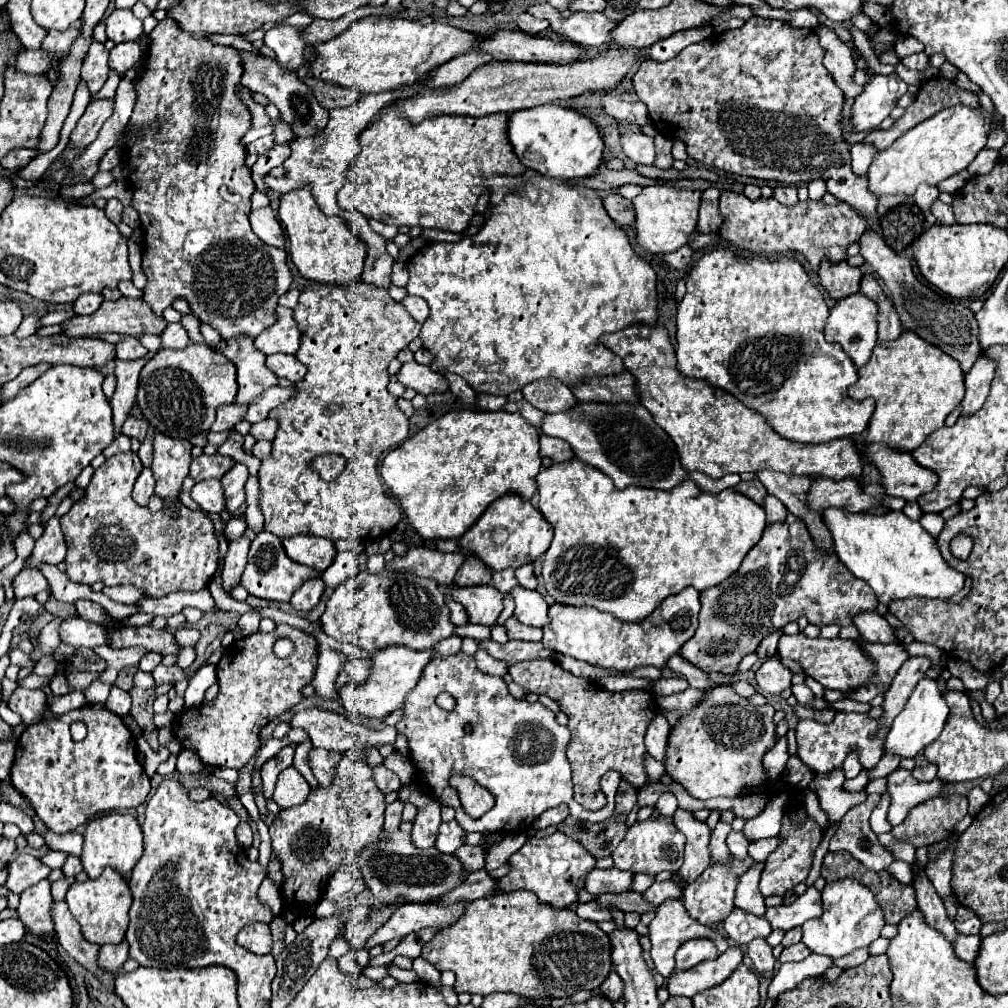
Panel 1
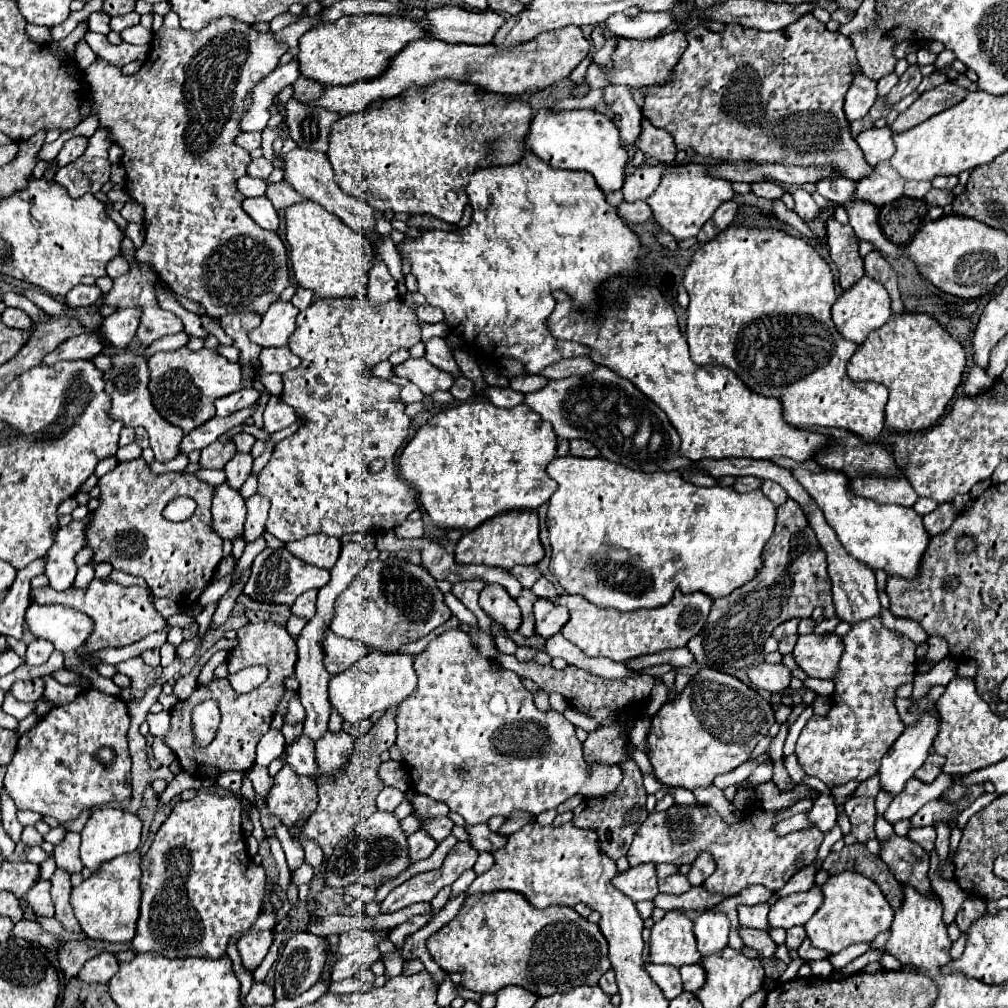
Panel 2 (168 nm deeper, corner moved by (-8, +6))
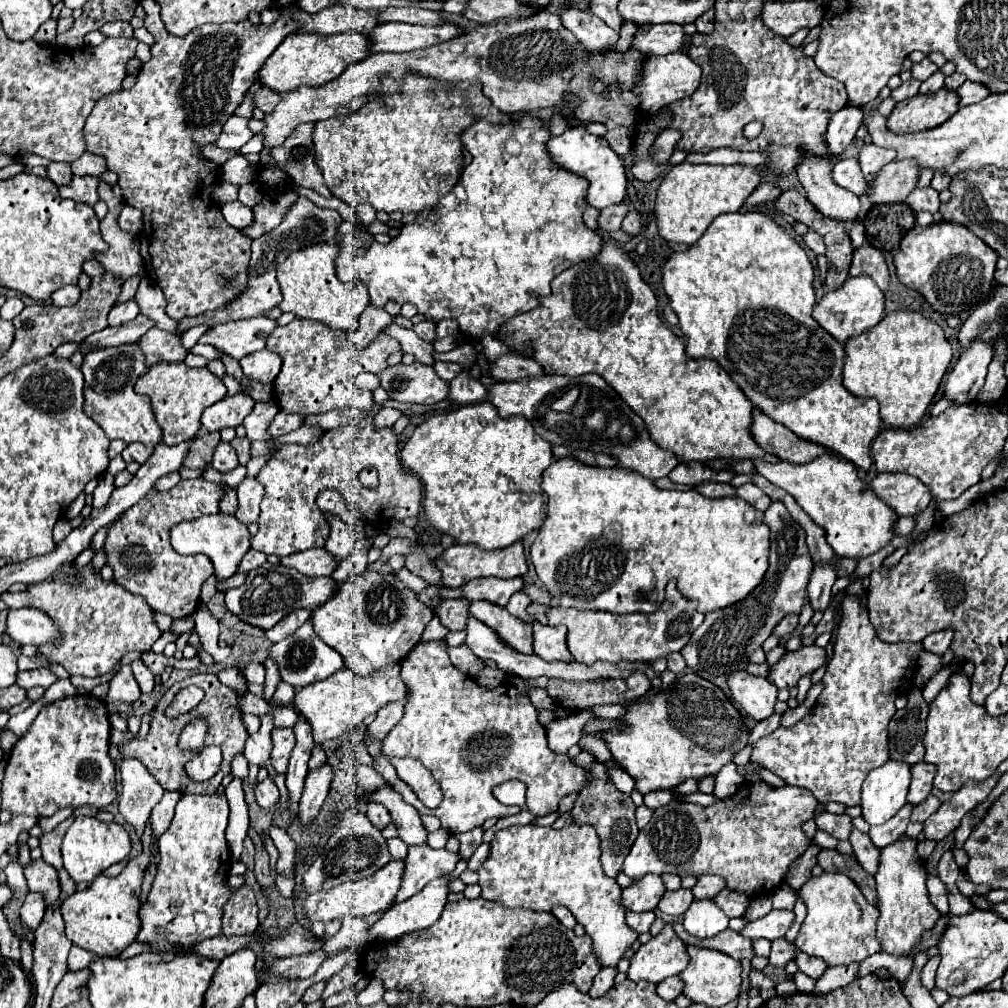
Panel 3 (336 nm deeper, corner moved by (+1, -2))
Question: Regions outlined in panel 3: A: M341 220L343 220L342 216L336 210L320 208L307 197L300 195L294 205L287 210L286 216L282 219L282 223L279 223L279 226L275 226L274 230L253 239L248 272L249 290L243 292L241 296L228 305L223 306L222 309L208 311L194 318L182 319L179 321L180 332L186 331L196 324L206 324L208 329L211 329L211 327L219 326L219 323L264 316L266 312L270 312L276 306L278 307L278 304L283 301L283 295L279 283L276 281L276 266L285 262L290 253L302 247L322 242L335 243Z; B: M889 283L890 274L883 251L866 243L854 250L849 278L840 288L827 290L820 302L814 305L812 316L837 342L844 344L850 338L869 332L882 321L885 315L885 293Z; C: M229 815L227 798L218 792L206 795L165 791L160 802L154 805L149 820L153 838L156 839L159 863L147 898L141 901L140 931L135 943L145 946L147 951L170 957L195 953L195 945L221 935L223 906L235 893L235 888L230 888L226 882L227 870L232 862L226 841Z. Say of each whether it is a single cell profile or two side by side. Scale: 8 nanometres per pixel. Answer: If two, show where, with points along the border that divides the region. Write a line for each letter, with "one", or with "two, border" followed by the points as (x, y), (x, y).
A: one
B: two, border (849, 277), (866, 275), (884, 293)
C: two, border (183, 794), (174, 808), (174, 813), (167, 827), (155, 838)

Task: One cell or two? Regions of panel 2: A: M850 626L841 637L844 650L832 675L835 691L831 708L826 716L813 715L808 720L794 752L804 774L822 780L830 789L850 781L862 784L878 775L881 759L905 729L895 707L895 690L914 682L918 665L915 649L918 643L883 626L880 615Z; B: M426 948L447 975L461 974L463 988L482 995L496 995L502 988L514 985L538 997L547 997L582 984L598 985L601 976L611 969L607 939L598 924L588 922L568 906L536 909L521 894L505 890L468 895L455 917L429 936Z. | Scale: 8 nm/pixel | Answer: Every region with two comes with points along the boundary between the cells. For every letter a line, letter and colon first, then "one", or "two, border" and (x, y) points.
A: one
B: one

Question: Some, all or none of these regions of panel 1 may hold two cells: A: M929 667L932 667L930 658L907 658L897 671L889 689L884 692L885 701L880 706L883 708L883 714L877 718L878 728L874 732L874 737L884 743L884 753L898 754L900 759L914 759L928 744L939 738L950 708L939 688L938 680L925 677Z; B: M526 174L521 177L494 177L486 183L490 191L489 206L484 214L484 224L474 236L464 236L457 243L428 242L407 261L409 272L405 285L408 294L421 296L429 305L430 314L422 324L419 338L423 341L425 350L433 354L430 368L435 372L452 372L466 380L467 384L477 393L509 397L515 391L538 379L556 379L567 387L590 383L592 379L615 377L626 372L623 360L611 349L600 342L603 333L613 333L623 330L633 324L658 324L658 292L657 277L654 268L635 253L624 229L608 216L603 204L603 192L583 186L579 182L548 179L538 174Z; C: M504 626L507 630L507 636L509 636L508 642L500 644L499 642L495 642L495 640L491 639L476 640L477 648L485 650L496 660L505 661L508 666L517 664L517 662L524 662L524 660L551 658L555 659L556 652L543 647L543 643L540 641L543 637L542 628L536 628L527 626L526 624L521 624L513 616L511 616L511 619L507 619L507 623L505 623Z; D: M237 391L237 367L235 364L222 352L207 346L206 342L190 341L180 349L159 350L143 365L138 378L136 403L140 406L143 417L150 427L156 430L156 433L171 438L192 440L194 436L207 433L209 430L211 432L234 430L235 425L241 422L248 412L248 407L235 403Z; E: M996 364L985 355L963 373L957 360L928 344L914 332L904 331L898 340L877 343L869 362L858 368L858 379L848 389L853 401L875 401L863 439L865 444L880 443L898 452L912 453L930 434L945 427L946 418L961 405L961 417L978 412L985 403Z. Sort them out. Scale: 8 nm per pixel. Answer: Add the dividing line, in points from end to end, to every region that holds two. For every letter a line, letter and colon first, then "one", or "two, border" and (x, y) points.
A: two, border (924, 677), (914, 686), (902, 708), (891, 721), (883, 742)
B: one
C: two, border (509, 640), (524, 640), (539, 641)
D: two, border (234, 403), (223, 404), (215, 411), (214, 422), (210, 429)
E: two, border (965, 373), (965, 392), (960, 404)

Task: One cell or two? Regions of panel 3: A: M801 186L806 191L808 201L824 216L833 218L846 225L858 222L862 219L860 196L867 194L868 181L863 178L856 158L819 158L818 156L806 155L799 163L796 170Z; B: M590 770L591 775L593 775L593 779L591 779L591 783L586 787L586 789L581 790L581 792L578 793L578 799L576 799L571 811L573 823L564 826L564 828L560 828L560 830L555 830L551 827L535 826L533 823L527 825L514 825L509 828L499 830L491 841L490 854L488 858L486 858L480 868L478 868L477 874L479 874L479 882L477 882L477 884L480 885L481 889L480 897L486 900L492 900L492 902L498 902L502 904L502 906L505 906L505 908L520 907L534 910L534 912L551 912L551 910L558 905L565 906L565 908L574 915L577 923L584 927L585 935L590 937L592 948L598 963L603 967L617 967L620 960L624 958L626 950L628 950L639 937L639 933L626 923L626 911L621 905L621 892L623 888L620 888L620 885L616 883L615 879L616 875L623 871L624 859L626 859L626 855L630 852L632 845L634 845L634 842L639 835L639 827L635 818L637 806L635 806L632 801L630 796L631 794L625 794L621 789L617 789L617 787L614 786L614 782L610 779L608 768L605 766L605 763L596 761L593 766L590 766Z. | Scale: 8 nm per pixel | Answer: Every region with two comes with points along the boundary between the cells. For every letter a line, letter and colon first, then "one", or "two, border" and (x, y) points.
A: two, border (835, 158), (831, 165), (829, 176), (835, 183), (859, 196)
B: two, border (572, 823), (588, 824), (593, 828), (599, 839), (599, 862), (603, 871), (614, 878)

